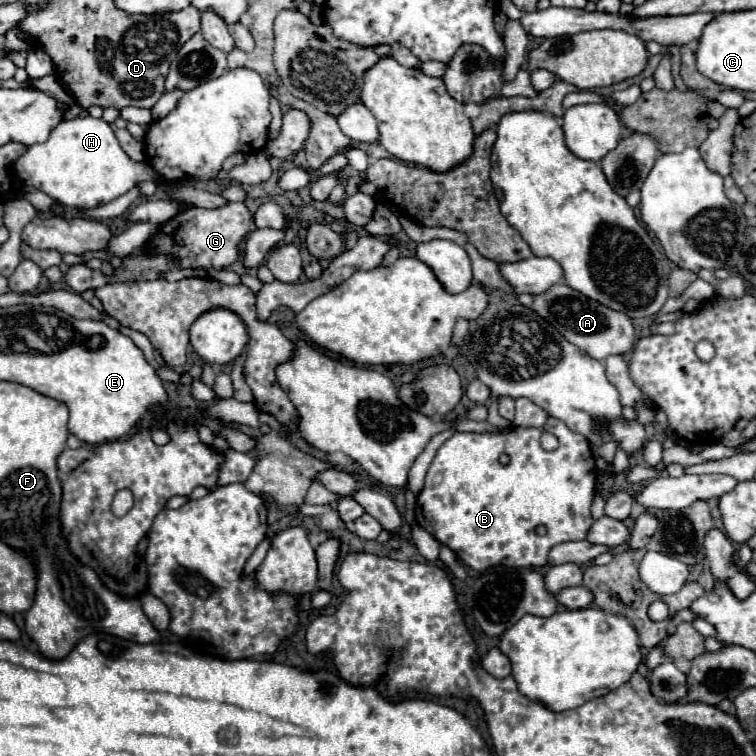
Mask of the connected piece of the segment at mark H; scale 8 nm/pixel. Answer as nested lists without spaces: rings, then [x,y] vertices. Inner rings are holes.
[[[90,115],[64,119],[50,133],[46,143],[28,147],[28,151],[14,163],[14,173],[24,185],[40,189],[62,205],[76,209],[108,203],[140,181],[158,179],[148,163],[136,163],[126,151],[122,151],[112,127],[104,119],[94,119]]]

